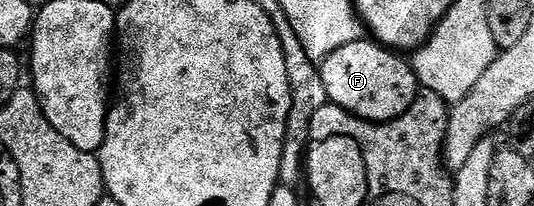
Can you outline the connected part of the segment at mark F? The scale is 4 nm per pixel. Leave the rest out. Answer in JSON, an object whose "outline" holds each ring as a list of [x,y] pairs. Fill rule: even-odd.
{"outline":[[[361,39],[338,47],[329,57],[319,62],[322,83],[326,83],[329,102],[342,107],[364,121],[393,121],[408,110],[418,92],[416,73],[399,52],[372,39]]]}

